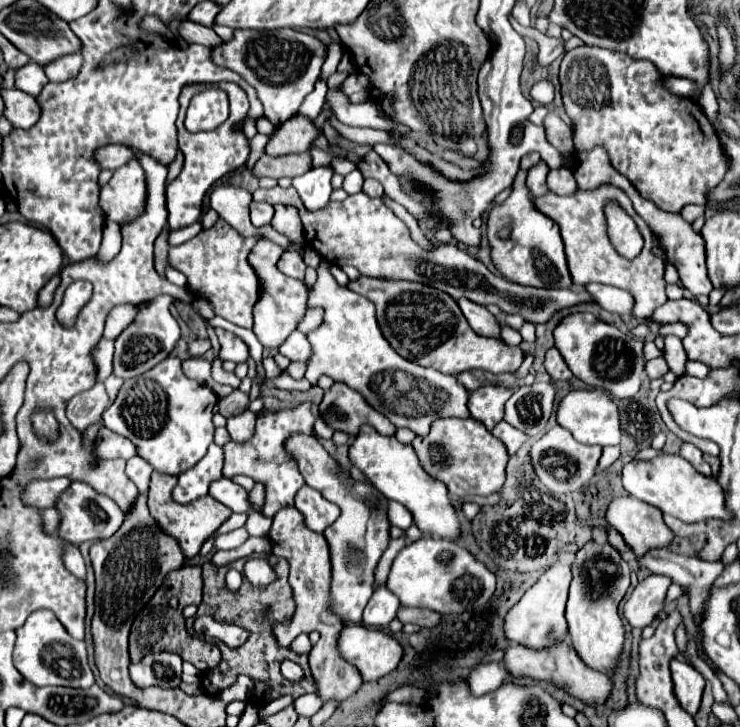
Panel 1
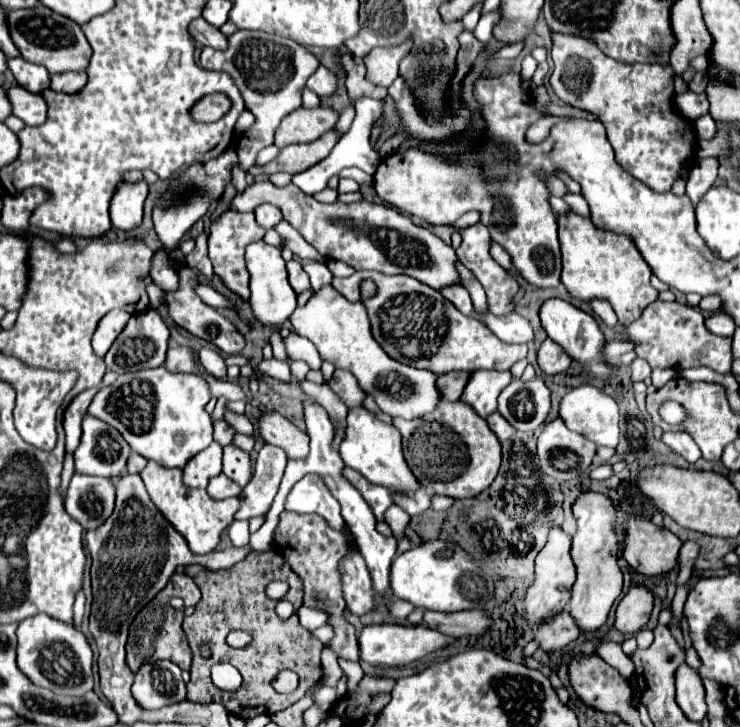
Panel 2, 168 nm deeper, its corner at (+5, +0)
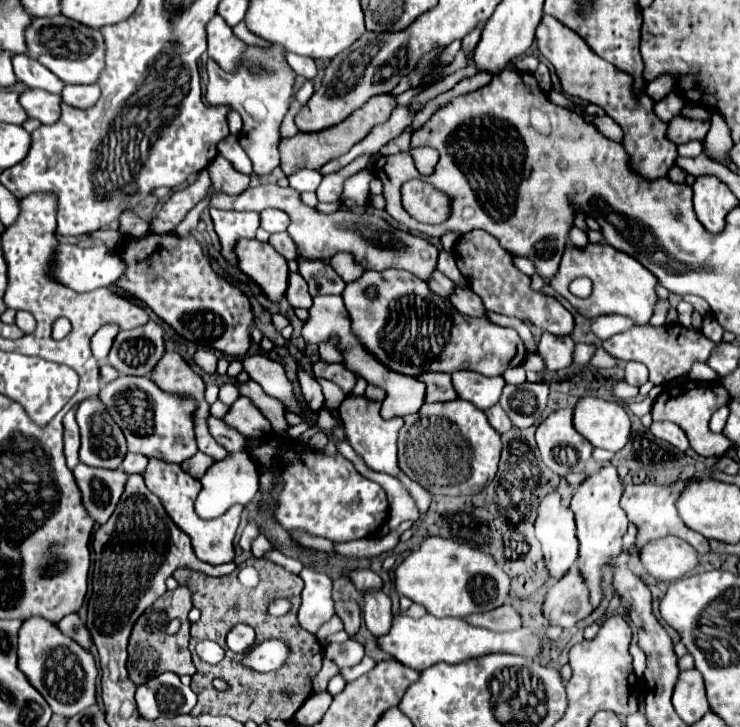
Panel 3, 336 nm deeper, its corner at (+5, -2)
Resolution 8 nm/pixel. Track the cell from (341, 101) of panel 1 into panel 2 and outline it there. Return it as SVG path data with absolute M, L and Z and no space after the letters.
M319 66L317 72L307 80L307 88L313 90L319 98L329 98L337 92L337 78L325 66Z

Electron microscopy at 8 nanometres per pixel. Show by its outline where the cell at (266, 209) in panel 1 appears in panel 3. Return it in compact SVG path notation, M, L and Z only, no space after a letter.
M263 210L261 212L261 228L265 228L269 234L277 234L277 232L285 232L289 226L289 216L283 210Z

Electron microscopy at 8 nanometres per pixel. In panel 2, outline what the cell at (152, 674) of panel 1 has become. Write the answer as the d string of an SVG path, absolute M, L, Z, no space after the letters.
M153 660L143 664L135 674L131 692L137 704L147 710L163 708L187 696L181 670L171 660Z

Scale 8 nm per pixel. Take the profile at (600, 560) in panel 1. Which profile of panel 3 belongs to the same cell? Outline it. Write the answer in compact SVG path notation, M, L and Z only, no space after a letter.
M601 468L599 472L587 476L575 496L571 498L571 510L575 512L577 520L577 540L579 540L579 570L583 572L587 586L591 590L591 604L599 606L601 602L601 568L609 564L609 558L621 552L621 538L627 532L629 520L619 506L619 498L623 494L623 484L617 476L615 468Z

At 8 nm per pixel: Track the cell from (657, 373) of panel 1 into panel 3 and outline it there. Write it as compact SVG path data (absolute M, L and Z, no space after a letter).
M627 362L625 366L625 380L631 386L641 386L647 382L647 368L641 362Z

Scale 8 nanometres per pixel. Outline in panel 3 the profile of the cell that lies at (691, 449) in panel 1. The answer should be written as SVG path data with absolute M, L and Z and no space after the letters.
M653 422L649 426L649 430L651 430L653 436L657 436L661 440L667 440L675 448L679 448L681 452L685 452L689 448L689 440L687 440L685 432L677 424L673 424L673 422Z

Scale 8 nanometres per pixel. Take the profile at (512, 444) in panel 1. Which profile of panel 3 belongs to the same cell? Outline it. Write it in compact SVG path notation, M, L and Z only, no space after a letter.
M499 404L487 408L487 410L485 410L485 416L487 416L489 424L491 424L499 434L503 434L503 432L507 432L507 430L511 428L511 420L507 418L507 414L501 410Z

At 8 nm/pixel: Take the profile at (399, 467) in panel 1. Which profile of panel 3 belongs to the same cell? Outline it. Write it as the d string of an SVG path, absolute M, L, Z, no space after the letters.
M347 394L347 398L337 408L337 412L339 412L341 420L343 420L349 444L353 446L353 450L357 454L363 456L367 466L373 468L373 470L397 476L399 474L399 466L397 466L397 436L399 436L399 430L403 426L403 418L383 420L379 410L381 410L381 402L369 400L367 396L355 396L355 394Z

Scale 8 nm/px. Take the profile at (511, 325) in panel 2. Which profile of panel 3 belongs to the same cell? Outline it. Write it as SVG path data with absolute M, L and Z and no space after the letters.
M455 284L455 290L451 292L449 302L467 316L485 316L485 308L483 302L479 300L479 296L469 288L469 286L459 286Z

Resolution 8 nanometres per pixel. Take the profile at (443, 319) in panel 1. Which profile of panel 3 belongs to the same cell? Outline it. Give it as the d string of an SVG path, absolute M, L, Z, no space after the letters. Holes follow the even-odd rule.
M381 270L381 272L365 272L359 280L349 282L343 300L351 318L351 332L359 338L359 344L373 354L381 364L389 370L419 376L423 372L455 372L455 370L473 370L485 376L501 376L507 368L519 366L525 358L525 346L513 328L503 328L485 318L467 318L459 314L451 302L447 306L445 298L431 292L421 278L405 270ZM375 288L375 298L367 298L367 290Z

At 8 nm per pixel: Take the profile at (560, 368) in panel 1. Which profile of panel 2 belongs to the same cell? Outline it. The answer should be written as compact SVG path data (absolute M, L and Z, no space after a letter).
M545 340L537 352L537 362L539 362L539 368L549 374L549 376L555 376L555 374L561 374L569 368L571 364L571 358L553 342L553 340Z

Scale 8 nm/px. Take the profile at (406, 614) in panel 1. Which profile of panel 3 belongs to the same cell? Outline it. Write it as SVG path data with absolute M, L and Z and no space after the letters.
M507 602L505 606L497 608L495 612L485 612L485 614L473 614L465 618L469 624L473 626L481 626L481 628L489 628L495 632L507 632L507 630L517 630L521 628L521 616L519 612Z

